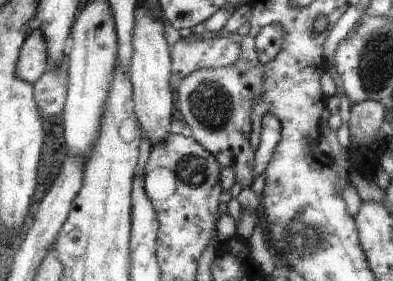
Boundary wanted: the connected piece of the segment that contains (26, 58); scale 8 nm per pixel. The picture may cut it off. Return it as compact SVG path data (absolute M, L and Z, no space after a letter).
M38 27L31 29L22 44L17 62L17 73L28 82L35 83L48 66L47 42Z

